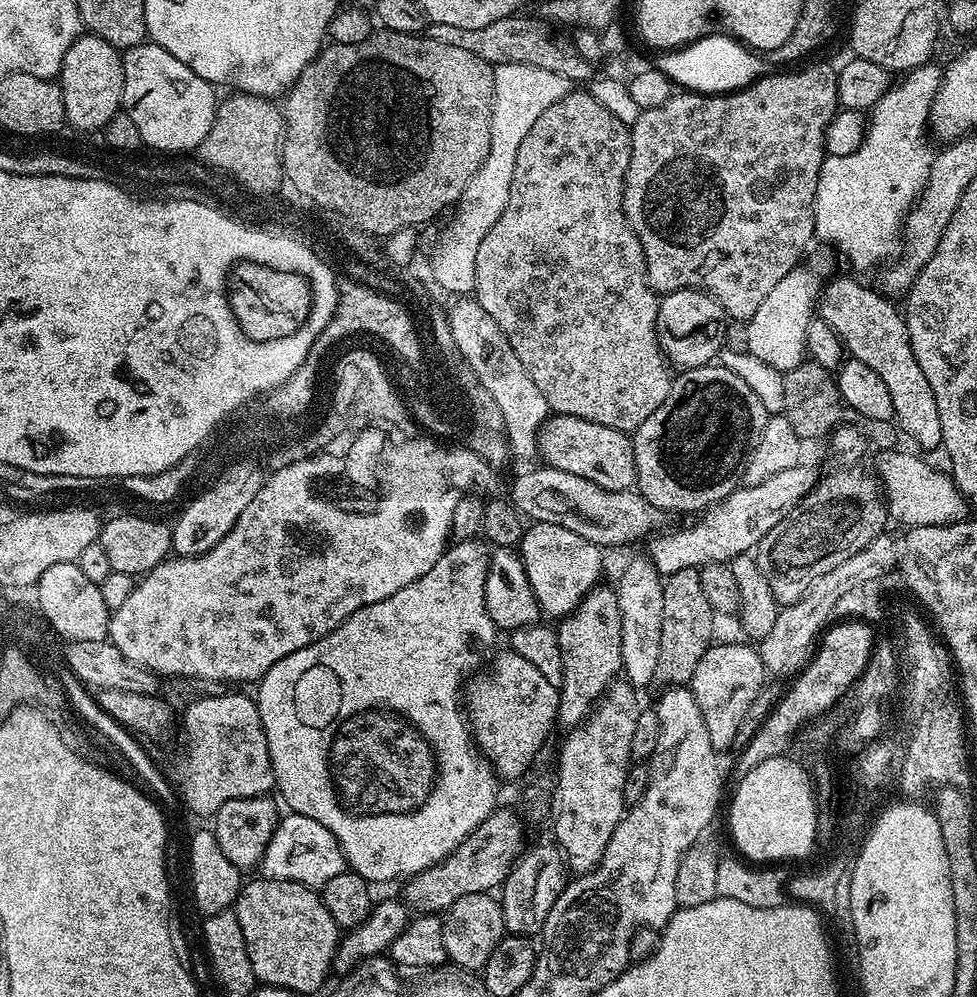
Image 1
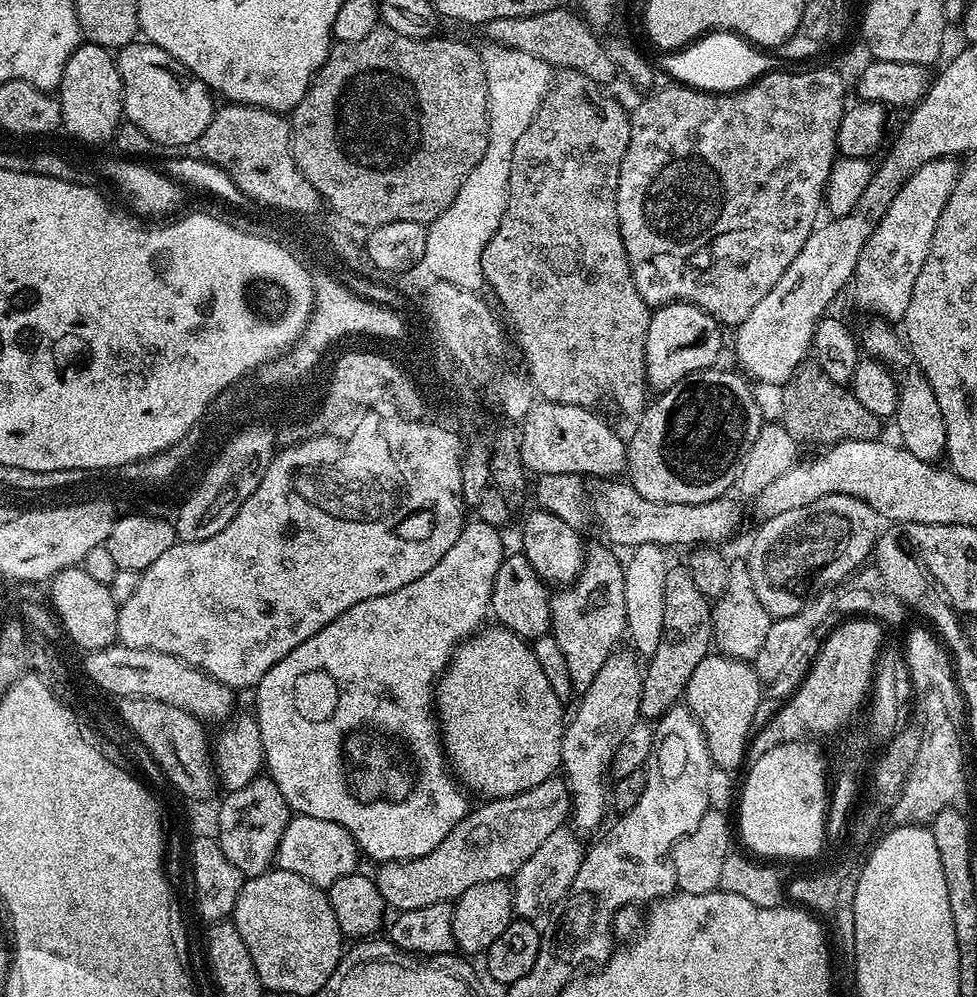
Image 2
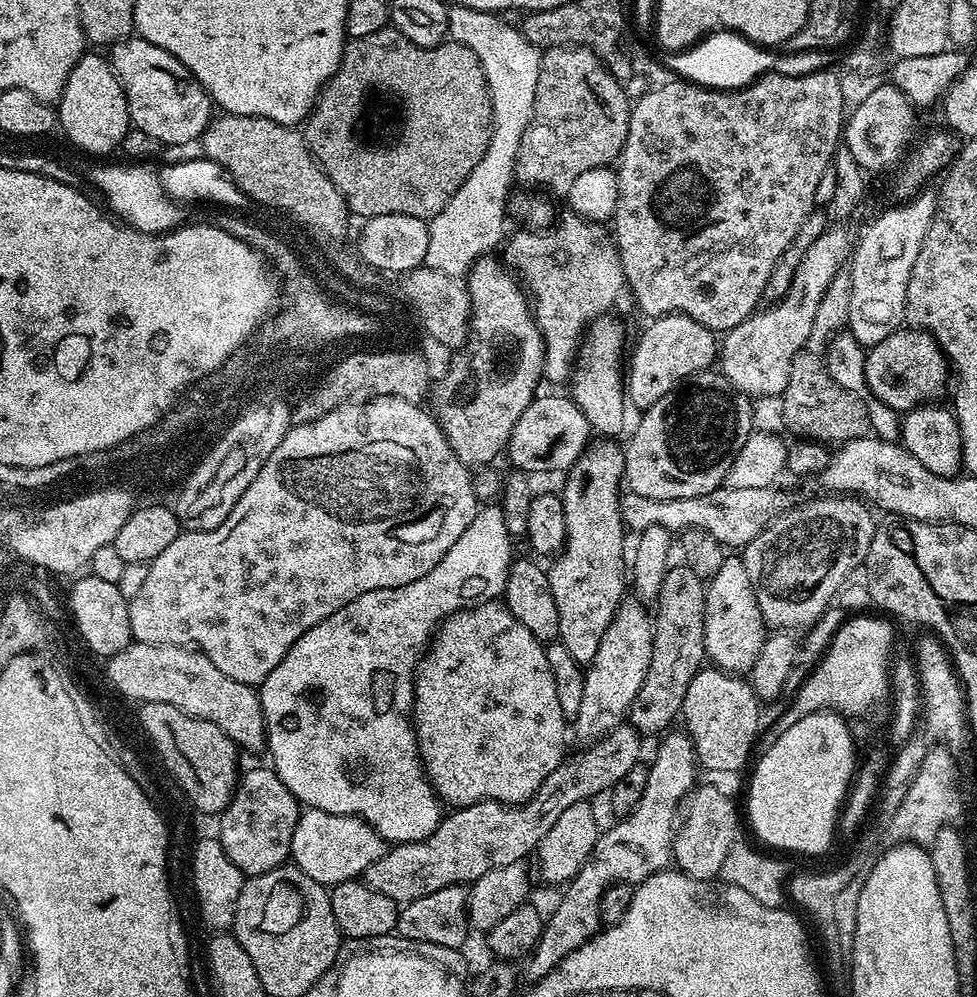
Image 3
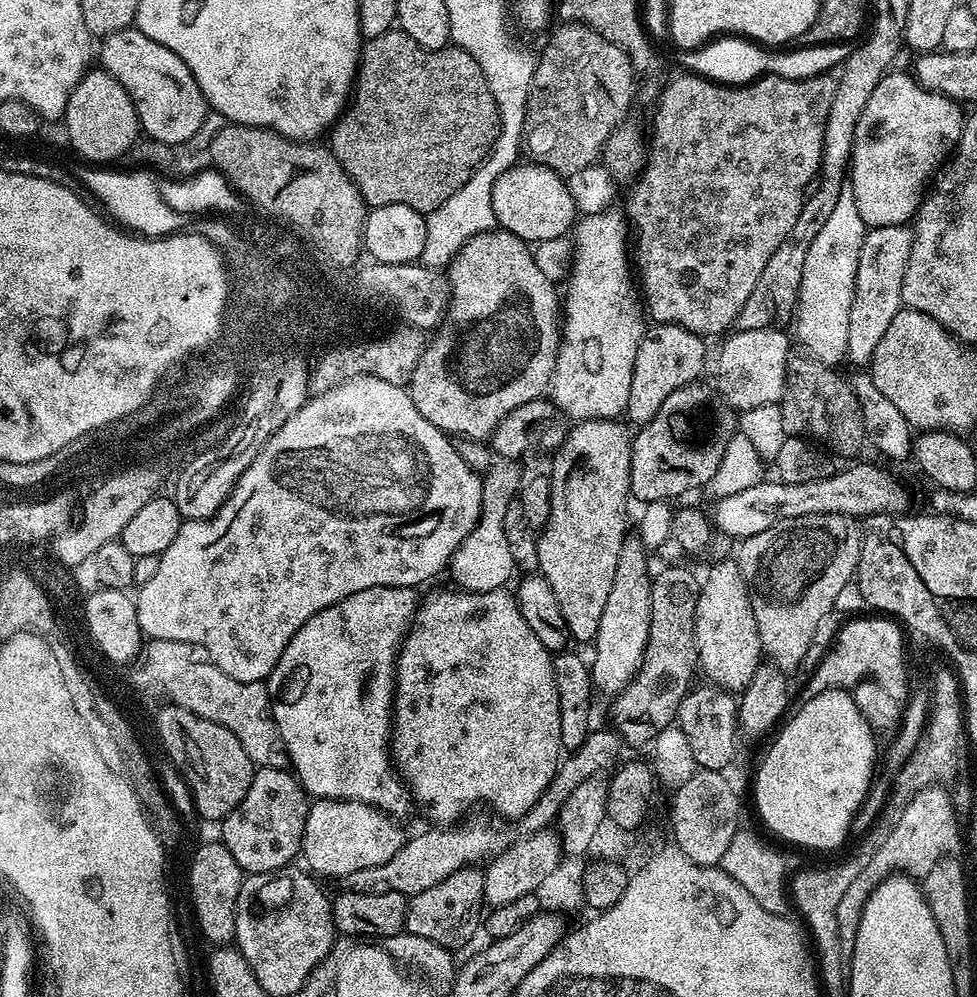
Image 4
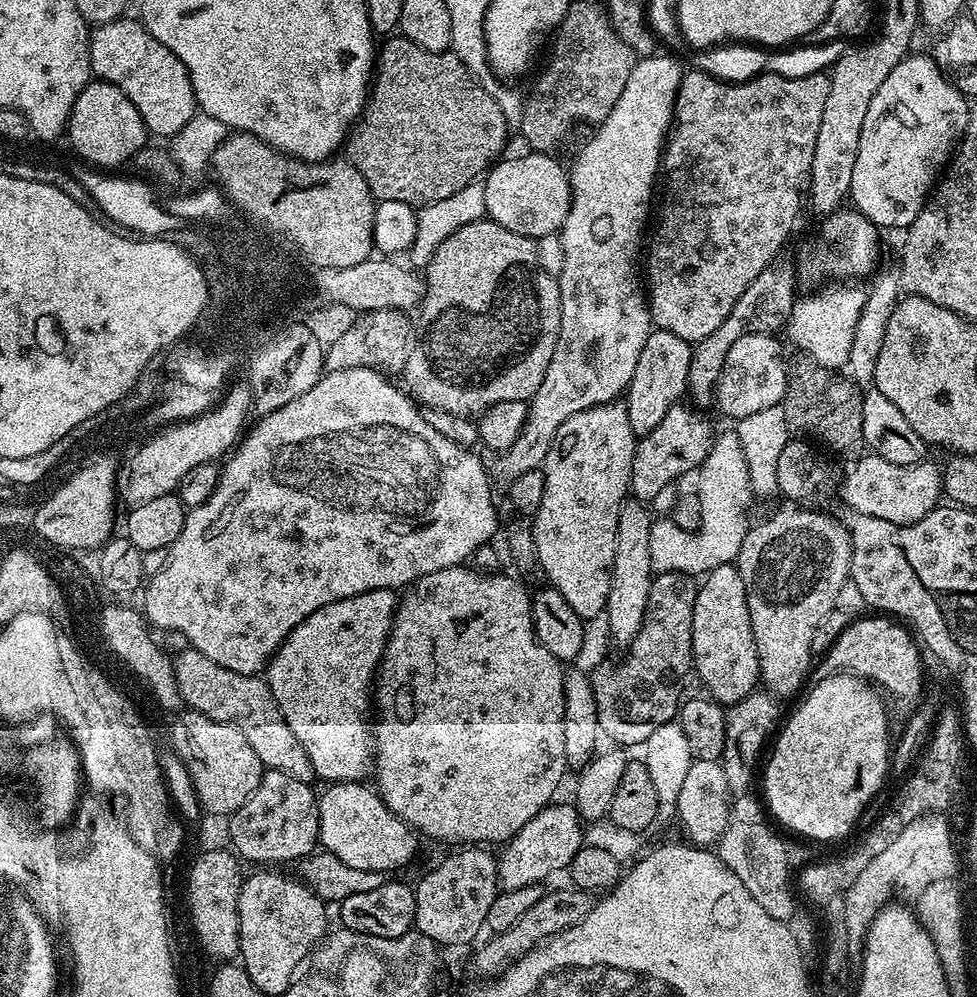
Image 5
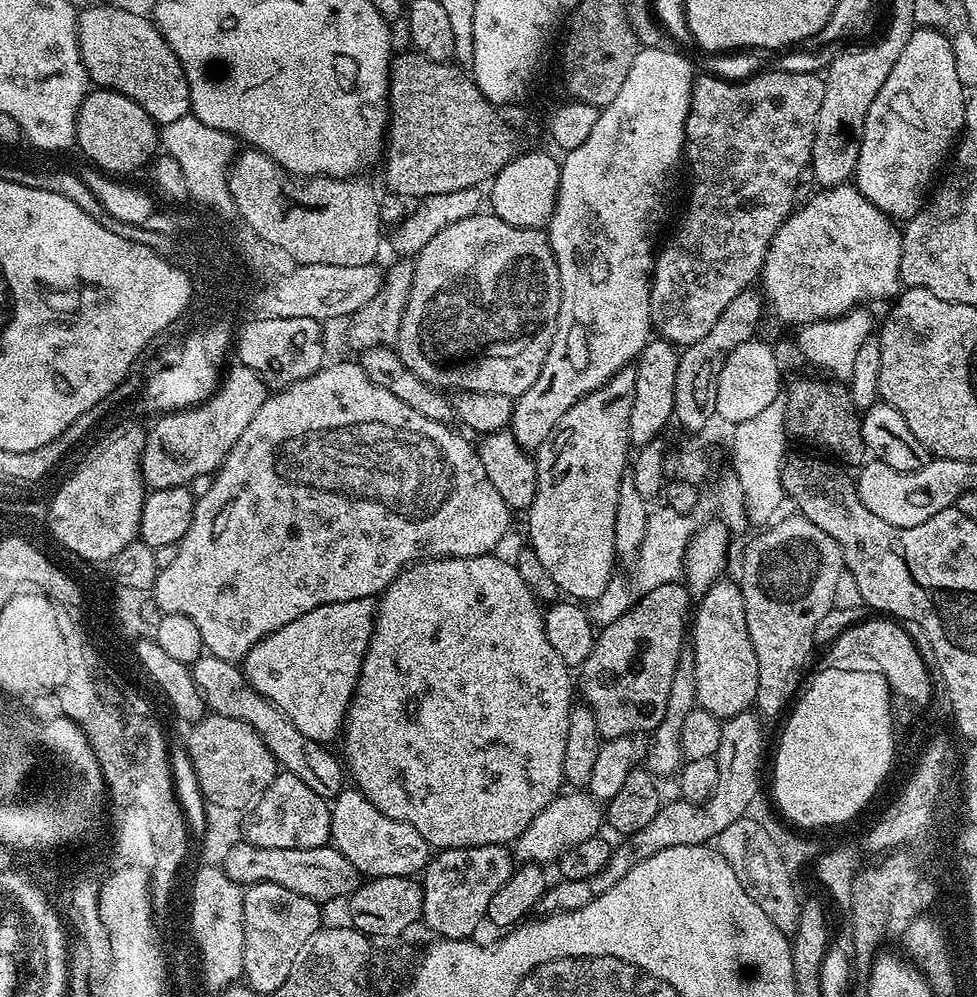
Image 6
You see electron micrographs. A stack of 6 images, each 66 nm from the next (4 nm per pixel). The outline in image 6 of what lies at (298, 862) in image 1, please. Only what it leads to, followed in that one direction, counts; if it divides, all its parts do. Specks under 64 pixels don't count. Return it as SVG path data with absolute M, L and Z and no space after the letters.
M359 790L339 792L330 804L331 843L360 872L361 877L411 876L423 873L430 859L430 846L414 826L386 818Z

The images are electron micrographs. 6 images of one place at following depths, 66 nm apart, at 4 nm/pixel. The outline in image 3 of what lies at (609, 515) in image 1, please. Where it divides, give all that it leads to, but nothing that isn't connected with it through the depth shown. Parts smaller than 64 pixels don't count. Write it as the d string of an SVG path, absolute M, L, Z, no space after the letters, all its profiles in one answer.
M721 486L710 494L698 498L674 498L673 500L651 500L638 494L628 492L620 502L620 517L624 520L625 529L639 534L650 526L668 528L672 534L679 534L685 528L706 530L719 544L728 550L742 550L767 524L773 524L780 515L793 507L794 500L780 486L766 488L729 488Z

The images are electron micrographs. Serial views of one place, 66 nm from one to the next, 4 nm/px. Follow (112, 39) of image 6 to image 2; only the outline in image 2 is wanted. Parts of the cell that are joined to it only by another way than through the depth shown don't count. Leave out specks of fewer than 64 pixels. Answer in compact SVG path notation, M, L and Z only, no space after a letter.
M133 42L115 53L118 74L124 87L124 116L127 123L138 126L152 139L153 145L188 144L195 145L196 139L210 126L210 118L214 111L213 93L185 64L175 60L166 50L147 42Z

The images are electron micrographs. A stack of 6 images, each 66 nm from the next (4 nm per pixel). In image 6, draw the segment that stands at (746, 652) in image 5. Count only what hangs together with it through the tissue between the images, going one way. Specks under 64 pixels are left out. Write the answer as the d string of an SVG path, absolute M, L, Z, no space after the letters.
M735 579L715 580L704 595L695 601L690 616L690 647L694 654L694 682L696 703L714 714L722 722L734 714L749 711L758 694L758 658L754 658L754 646L750 642L750 630L746 630L746 610L742 602L742 590Z

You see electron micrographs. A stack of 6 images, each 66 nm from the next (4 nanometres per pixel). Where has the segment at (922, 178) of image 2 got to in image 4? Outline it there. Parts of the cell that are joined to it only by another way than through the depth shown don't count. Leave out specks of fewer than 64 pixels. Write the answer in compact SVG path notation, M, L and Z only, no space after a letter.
M903 224L868 228L864 233L854 282L854 302L850 306L850 331L846 337L847 359L860 364L856 366L871 365L872 355L874 350L878 350L882 334L886 334L894 314L901 310L902 278L910 258L912 233L913 229Z

